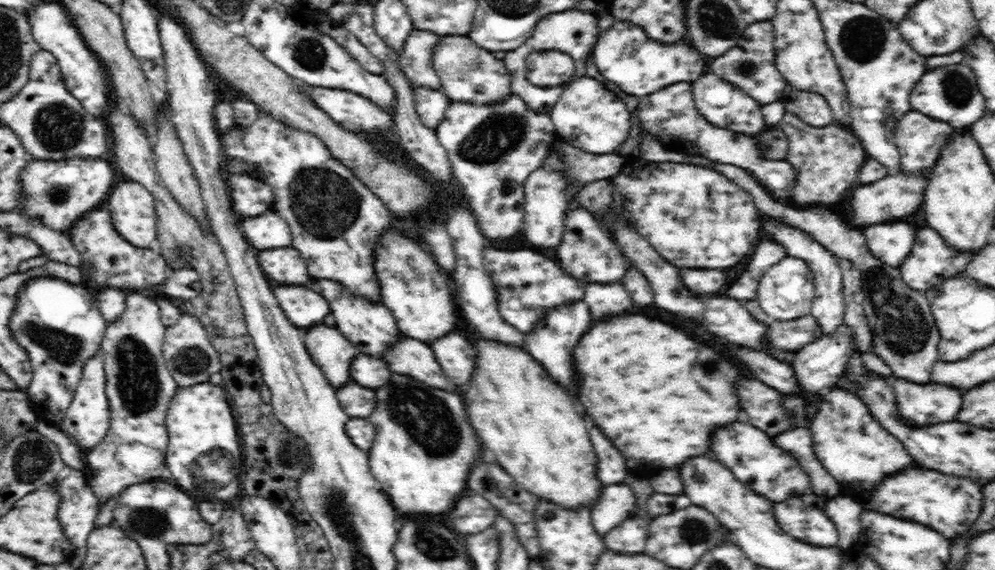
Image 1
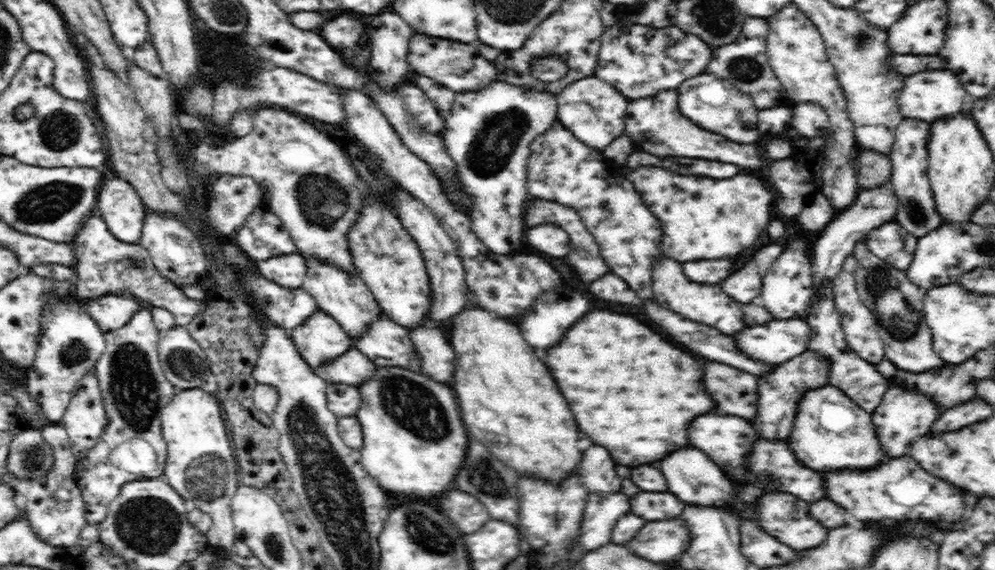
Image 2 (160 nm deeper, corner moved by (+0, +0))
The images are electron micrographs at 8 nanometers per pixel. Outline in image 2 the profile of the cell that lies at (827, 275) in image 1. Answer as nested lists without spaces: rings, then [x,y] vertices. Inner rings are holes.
[[[826,284],[820,288],[820,302],[808,309],[804,320],[808,322],[812,334],[807,346],[810,351],[822,355],[828,359],[830,370],[827,379],[830,385],[838,387],[844,394],[849,395],[854,402],[872,413],[882,402],[882,396],[886,394],[891,380],[880,374],[873,363],[860,359],[848,346],[842,328],[842,314],[837,310],[837,296],[832,294],[832,284]]]

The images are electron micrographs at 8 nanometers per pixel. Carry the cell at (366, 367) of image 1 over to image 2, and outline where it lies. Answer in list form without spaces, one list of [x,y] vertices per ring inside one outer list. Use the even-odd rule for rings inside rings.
[[[352,348],[336,360],[312,369],[326,379],[328,384],[346,383],[358,387],[364,381],[367,381],[377,368],[378,366],[372,360],[364,356],[362,352]]]

